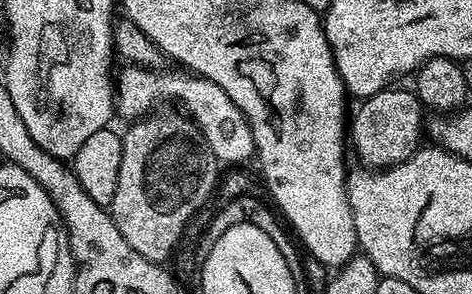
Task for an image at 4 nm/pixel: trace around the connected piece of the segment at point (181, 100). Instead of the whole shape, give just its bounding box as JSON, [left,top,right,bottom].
[113,65,256,167]

